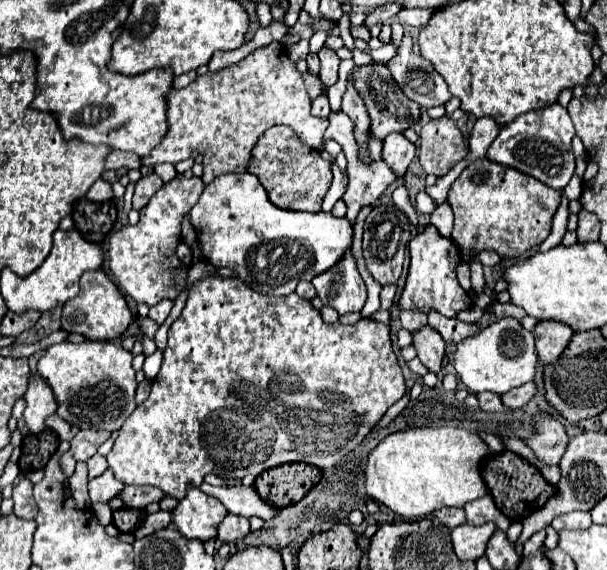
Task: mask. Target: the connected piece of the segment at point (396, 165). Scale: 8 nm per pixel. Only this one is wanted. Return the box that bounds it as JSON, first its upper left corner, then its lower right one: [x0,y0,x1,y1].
[383,134,415,176]

